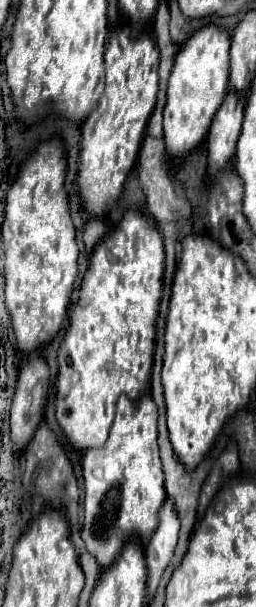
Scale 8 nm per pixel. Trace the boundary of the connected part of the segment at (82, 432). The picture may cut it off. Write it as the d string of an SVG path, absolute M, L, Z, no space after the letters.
M140 212L124 214L116 232L110 232L94 250L88 272L82 280L80 300L70 312L70 326L58 352L58 382L56 382L56 420L64 430L68 442L78 450L100 448L114 422L116 400L122 392L138 400L150 384L154 362L156 318L162 298L164 276L164 244L156 224Z

